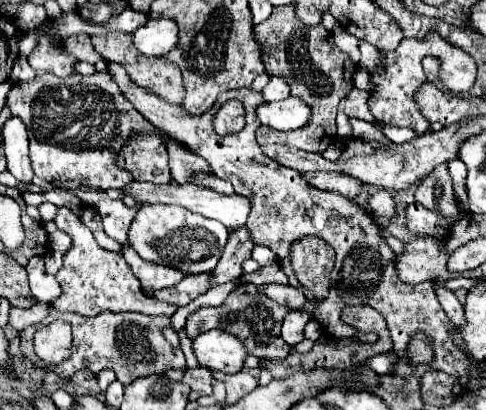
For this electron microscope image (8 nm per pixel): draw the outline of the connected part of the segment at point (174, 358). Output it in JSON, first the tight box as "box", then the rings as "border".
{"box":[39,309,185,385],"border":[[[51,309],[47,321],[63,319],[73,327],[73,353],[59,365],[39,363],[41,369],[49,369],[63,379],[69,379],[75,371],[87,367],[93,373],[113,369],[123,385],[133,383],[139,377],[161,375],[169,369],[185,369],[185,357],[179,347],[179,337],[171,327],[169,317],[143,315],[143,313],[101,313],[97,317],[77,317],[75,313],[61,313]]]}

